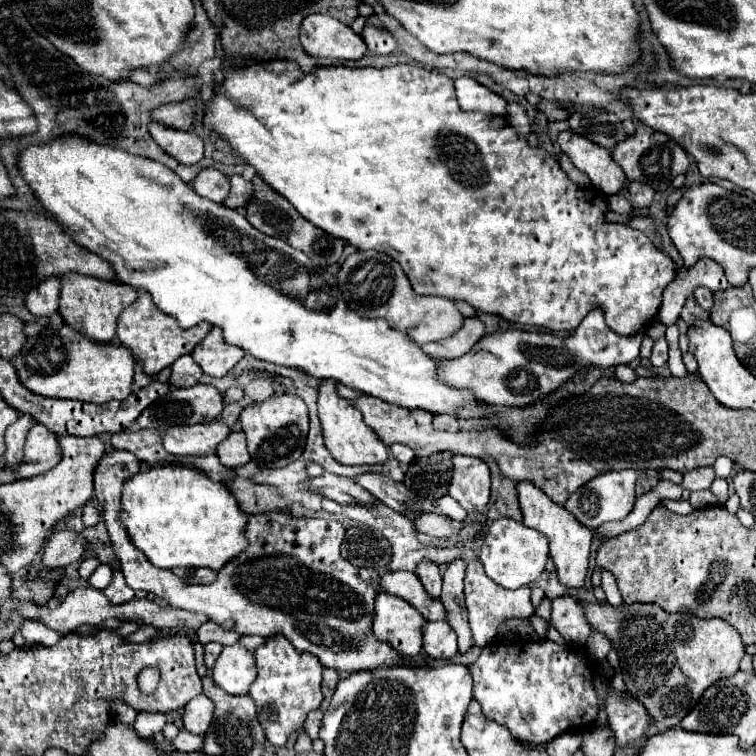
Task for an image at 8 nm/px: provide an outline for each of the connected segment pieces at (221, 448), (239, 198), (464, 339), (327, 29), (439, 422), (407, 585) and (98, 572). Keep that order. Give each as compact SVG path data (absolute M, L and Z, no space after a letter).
M234 430L230 432L230 436L226 436L226 440L222 440L218 444L216 450L220 462L226 468L238 468L250 462L250 454L246 450L246 440L244 440L244 432L242 430Z
M232 176L230 178L230 194L224 200L226 206L230 208L244 208L250 202L250 196L254 196L254 186L250 180L242 178L242 176Z
M466 318L464 326L450 338L444 338L440 342L430 342L424 344L424 352L438 360L450 360L450 358L460 358L466 352L474 348L482 338L486 336L486 328L478 318Z
M312 14L304 18L300 28L300 42L304 50L316 58L360 60L368 54L360 34L326 14Z
M444 414L444 416L434 416L432 424L434 424L434 428L446 430L446 432L458 432L458 418L448 416L448 414Z
M386 572L380 576L378 592L386 592L392 596L398 596L412 604L426 620L444 620L446 612L442 610L440 600L432 600L426 590L422 588L422 582L414 572Z
M100 564L100 566L92 572L92 576L90 576L88 582L90 582L92 588L102 590L102 588L106 588L106 584L110 584L110 576L112 576L112 568L106 566L106 564Z

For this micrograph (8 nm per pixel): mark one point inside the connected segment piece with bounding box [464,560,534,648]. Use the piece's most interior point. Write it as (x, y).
(489, 605)

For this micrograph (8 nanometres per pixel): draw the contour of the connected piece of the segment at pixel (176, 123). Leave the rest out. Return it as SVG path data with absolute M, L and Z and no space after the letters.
M188 102L162 104L152 114L154 114L152 120L156 120L156 122L160 120L162 124L168 124L170 128L178 128L178 130L188 130L194 120L194 110Z

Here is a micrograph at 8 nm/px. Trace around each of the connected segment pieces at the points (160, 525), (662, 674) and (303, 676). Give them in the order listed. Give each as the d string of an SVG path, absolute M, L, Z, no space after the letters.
M154 466L146 472L138 472L132 476L122 490L122 512L120 520L126 524L128 534L138 550L146 554L146 558L158 568L176 568L176 566L208 566L212 570L220 570L222 564L230 562L236 554L240 554L246 546L246 524L248 514L236 506L234 494L220 482L210 480L206 474L194 468L174 468L174 466Z
M578 600L590 626L604 634L618 652L626 692L644 704L648 716L660 726L678 726L702 692L720 678L738 672L744 644L726 620L702 620L690 614L668 614L658 604L598 604Z
M272 636L262 644L256 652L256 666L258 676L250 686L250 696L256 702L258 720L266 732L266 738L274 746L284 746L288 736L298 730L308 712L316 710L324 696L322 696L322 664L312 654L302 654L292 648L292 644L284 636Z

